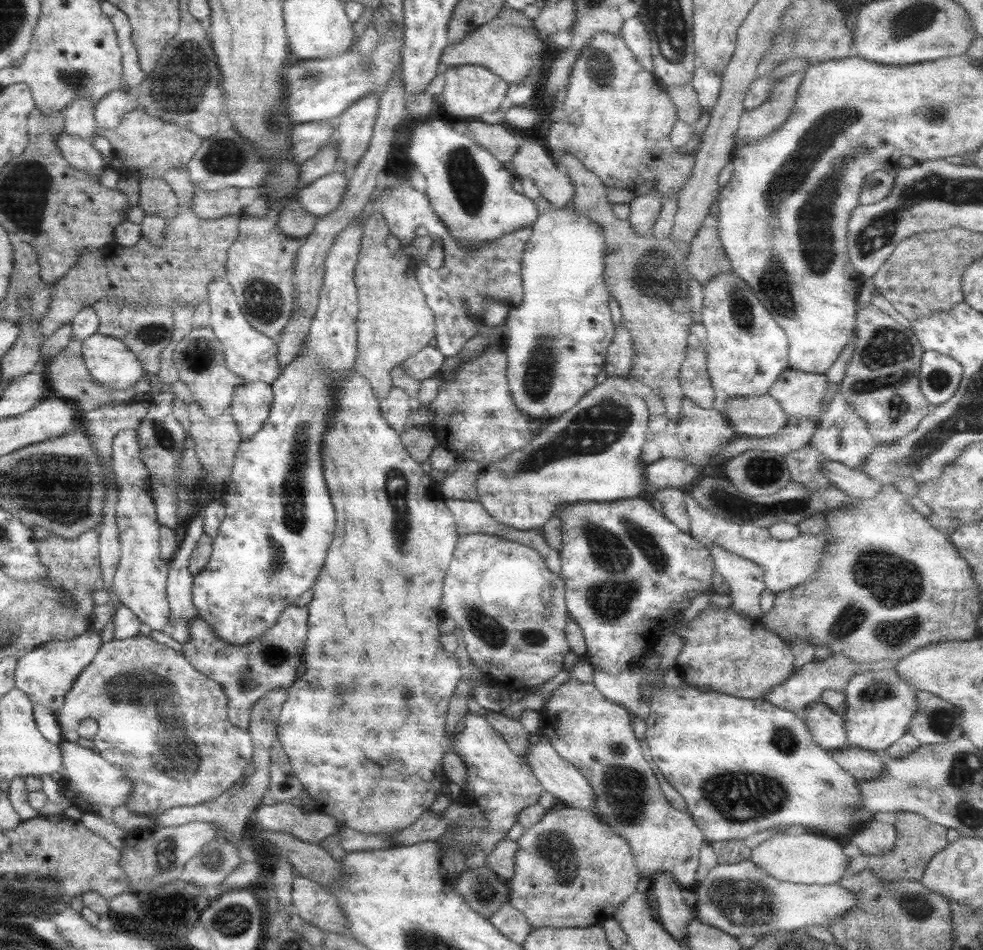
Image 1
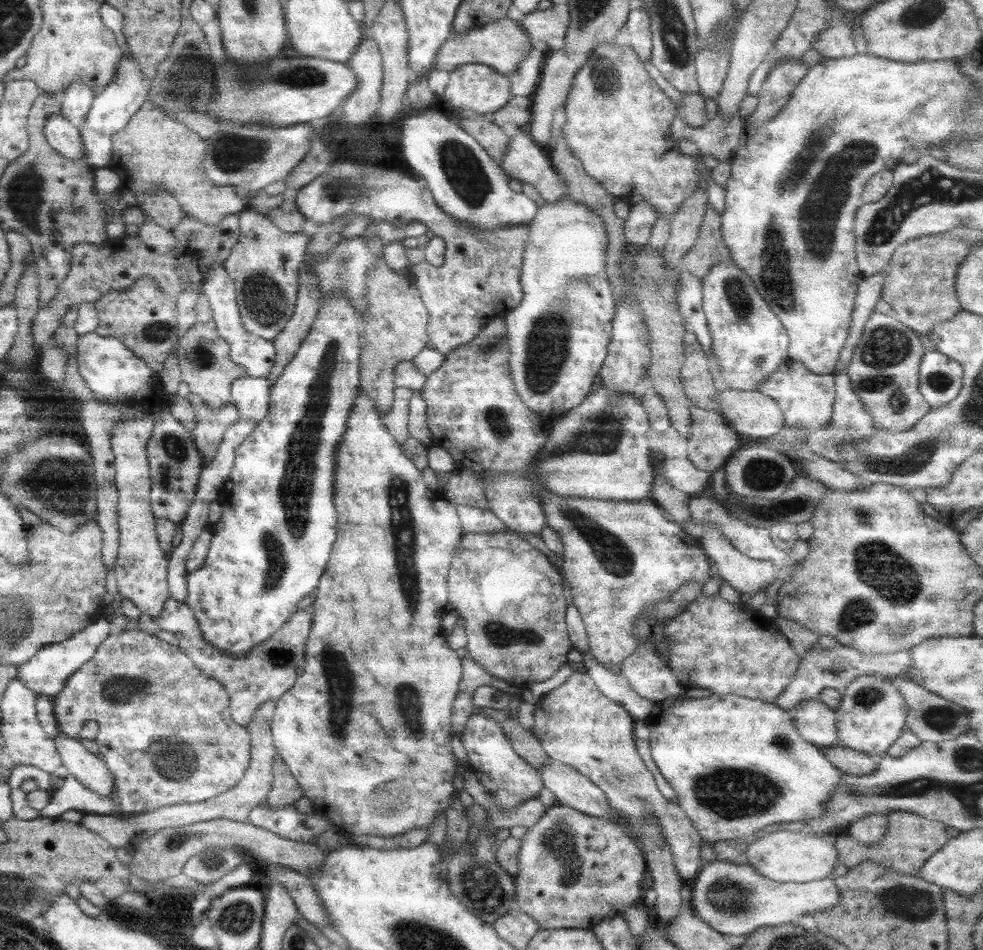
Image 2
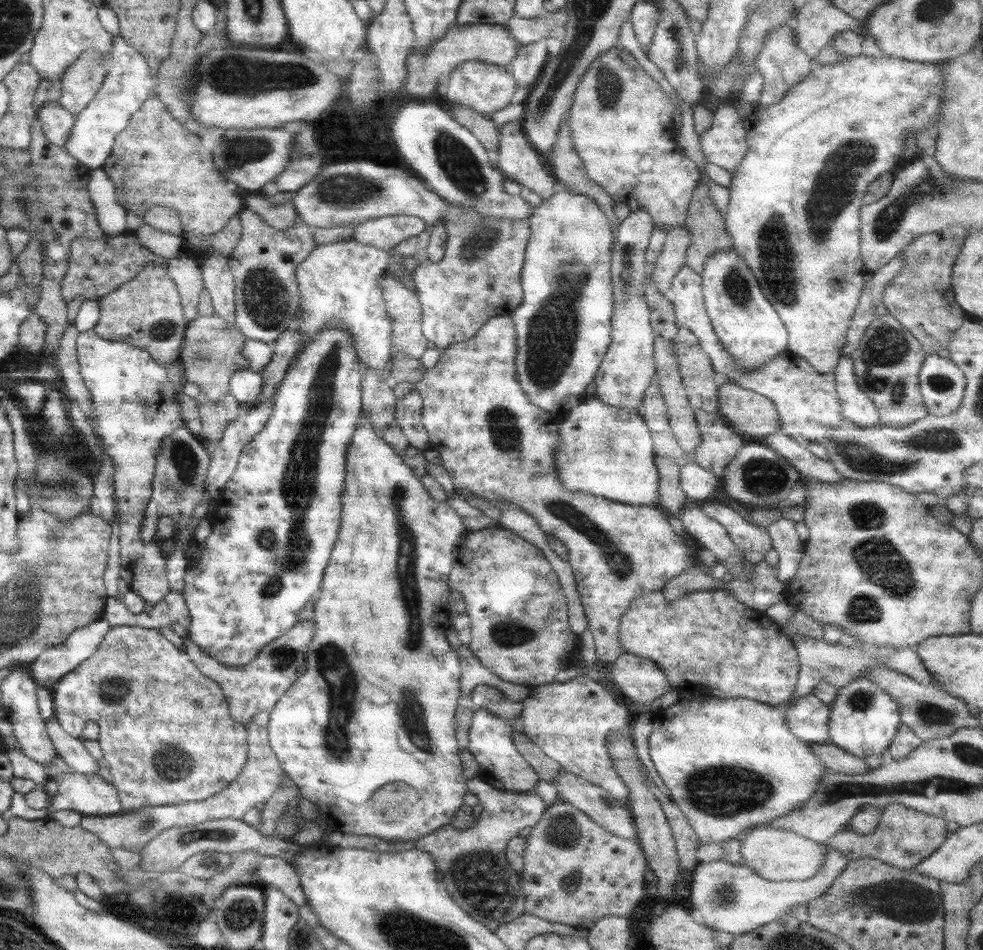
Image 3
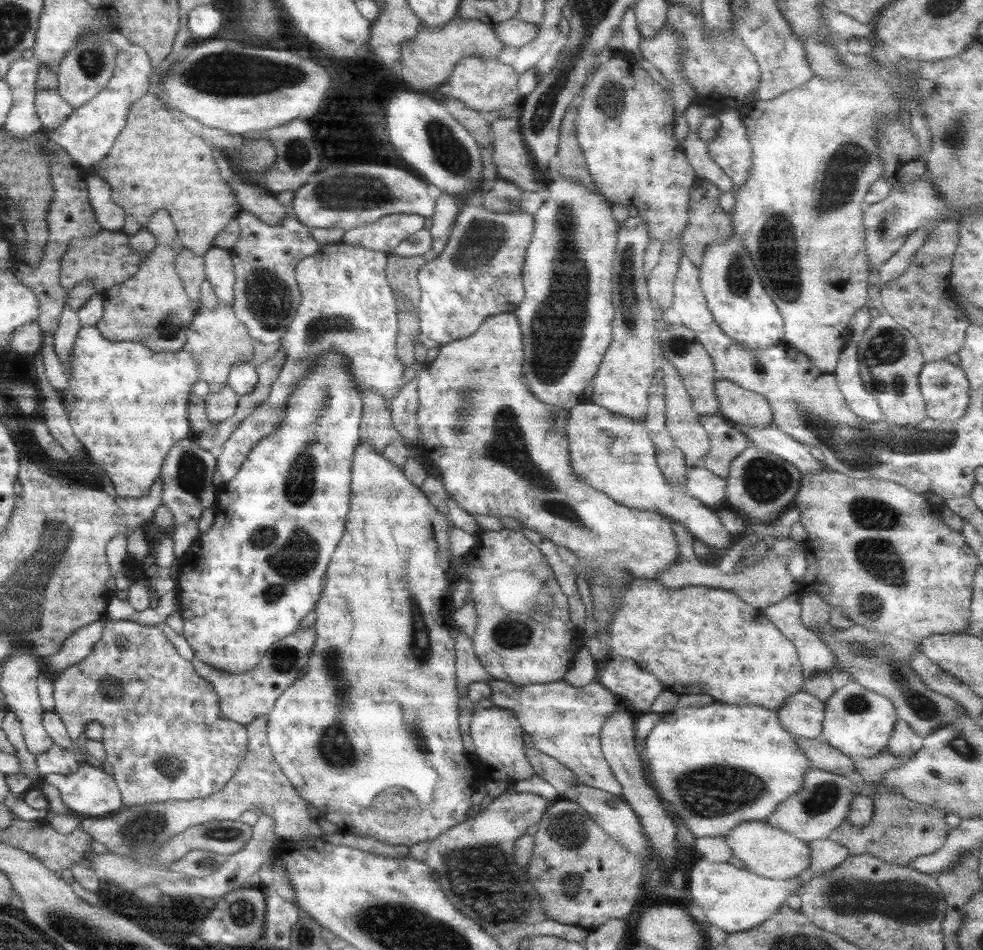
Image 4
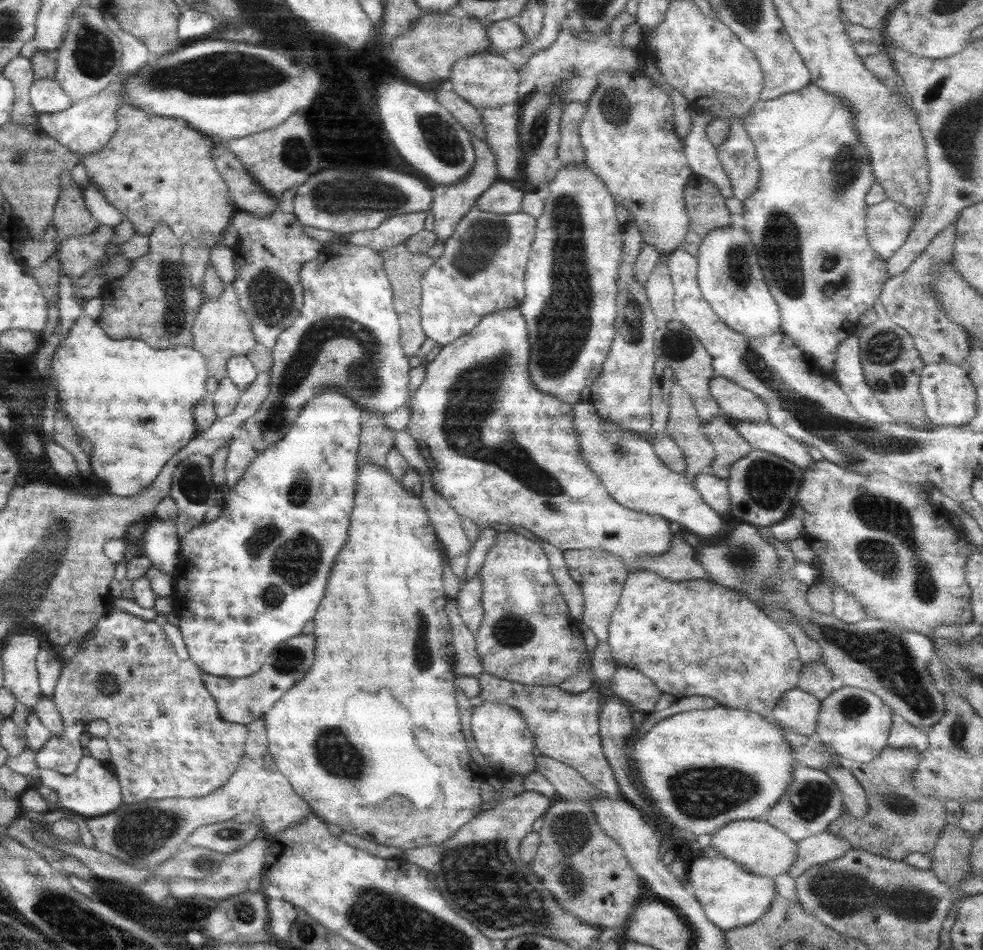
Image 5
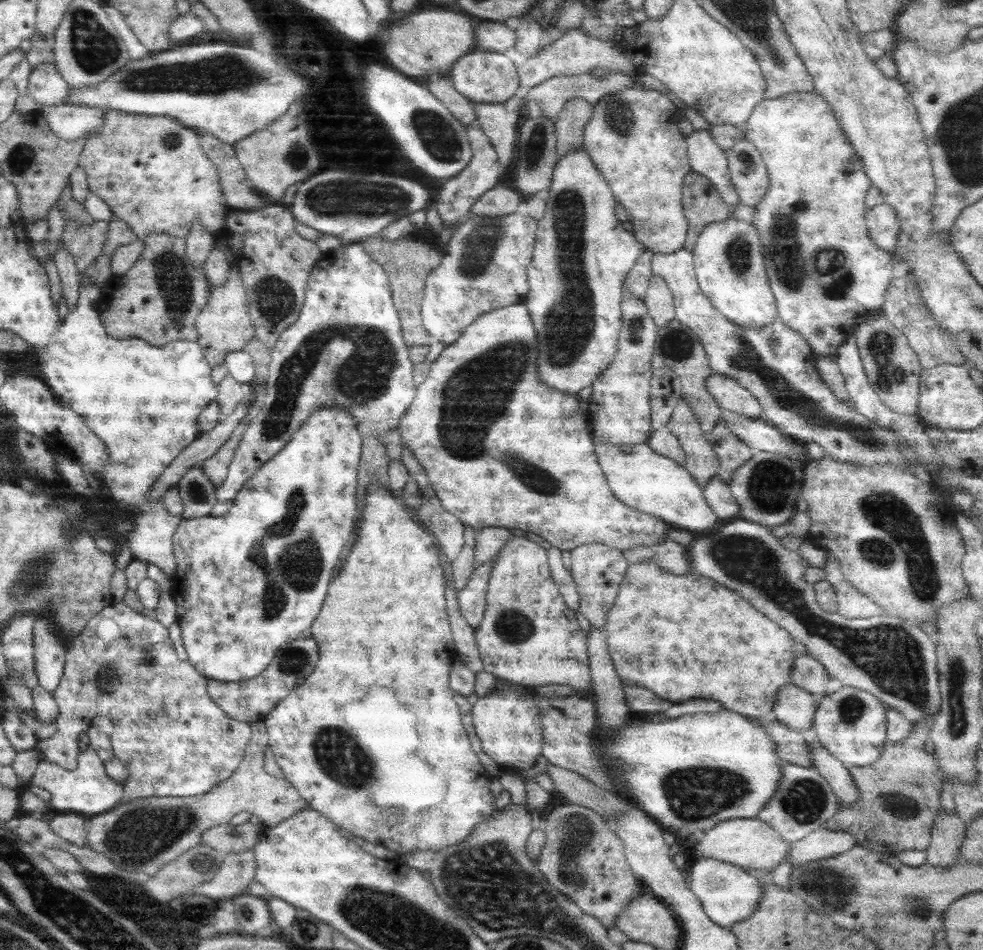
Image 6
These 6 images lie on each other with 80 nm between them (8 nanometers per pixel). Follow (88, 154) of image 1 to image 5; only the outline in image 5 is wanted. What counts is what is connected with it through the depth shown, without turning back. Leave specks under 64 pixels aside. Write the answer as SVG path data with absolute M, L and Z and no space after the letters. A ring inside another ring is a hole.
M34 79L34 84L30 88L30 102L38 114L60 112L72 104L72 100L64 90L50 90L52 79Z

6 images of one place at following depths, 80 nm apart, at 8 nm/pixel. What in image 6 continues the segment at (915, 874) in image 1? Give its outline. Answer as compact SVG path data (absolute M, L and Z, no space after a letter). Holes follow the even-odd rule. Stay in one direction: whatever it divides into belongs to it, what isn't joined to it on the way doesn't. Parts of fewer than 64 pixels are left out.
M931 718L914 724L914 733L904 741L887 741L874 765L852 766L852 775L860 798L855 803L842 803L838 812L823 827L848 831L864 848L894 855L901 850L925 851L930 846L931 828L942 810L940 793L943 770L934 753L924 749Z

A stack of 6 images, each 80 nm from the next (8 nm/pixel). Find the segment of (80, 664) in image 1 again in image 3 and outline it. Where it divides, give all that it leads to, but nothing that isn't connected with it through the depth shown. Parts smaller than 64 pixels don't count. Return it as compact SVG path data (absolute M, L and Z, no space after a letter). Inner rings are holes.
M104 618L73 630L62 644L45 648L30 663L33 681L38 687L53 690L55 682L81 662L90 658L111 626Z

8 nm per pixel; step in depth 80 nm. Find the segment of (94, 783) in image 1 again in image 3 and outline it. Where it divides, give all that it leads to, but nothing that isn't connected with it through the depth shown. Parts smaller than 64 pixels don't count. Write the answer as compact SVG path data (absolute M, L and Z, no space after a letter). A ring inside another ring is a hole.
M54 716L45 724L52 744L61 756L77 773L98 775L98 760L94 758L78 738L70 736Z

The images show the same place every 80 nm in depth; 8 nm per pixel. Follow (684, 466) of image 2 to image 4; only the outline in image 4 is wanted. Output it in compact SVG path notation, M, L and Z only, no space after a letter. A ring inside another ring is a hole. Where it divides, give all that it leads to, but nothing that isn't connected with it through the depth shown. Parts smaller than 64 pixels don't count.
M688 468L688 481L685 482L685 490L688 494L700 500L702 504L711 509L726 506L725 479L709 472L706 468Z

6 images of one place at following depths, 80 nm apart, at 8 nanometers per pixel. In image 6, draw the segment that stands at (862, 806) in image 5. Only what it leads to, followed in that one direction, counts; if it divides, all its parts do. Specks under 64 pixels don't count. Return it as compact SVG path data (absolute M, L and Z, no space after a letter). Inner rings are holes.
M813 740L808 743L813 767L832 787L840 802L855 803L860 798L858 787L842 761L834 758L818 741Z

